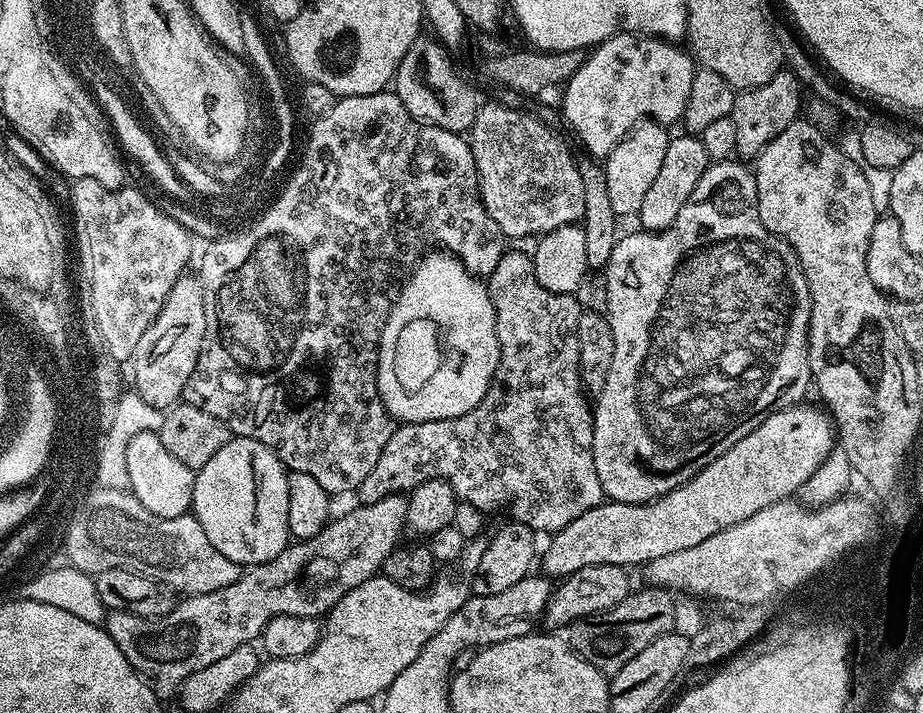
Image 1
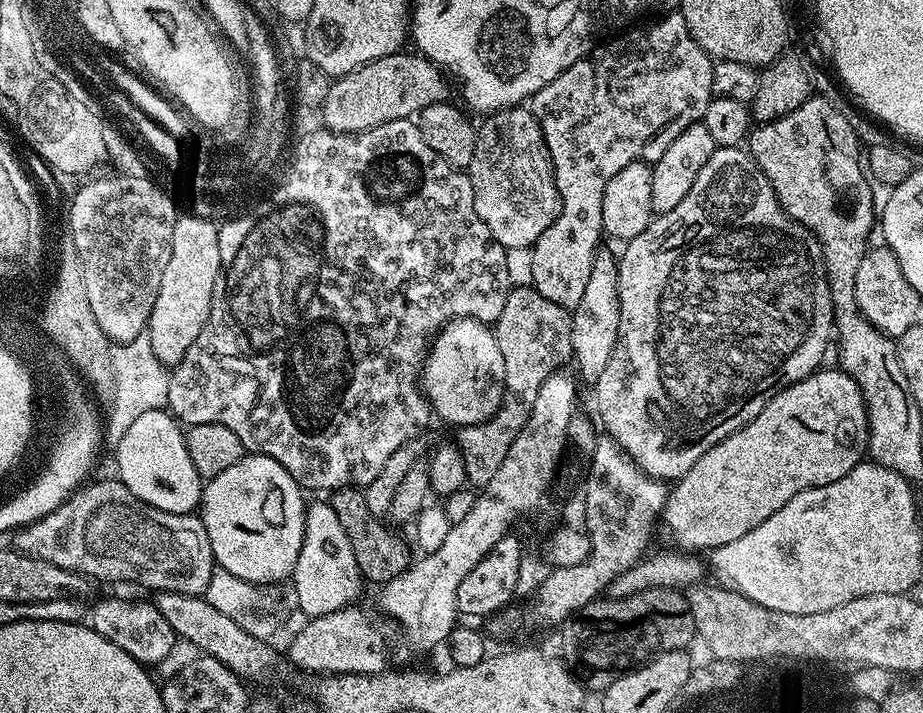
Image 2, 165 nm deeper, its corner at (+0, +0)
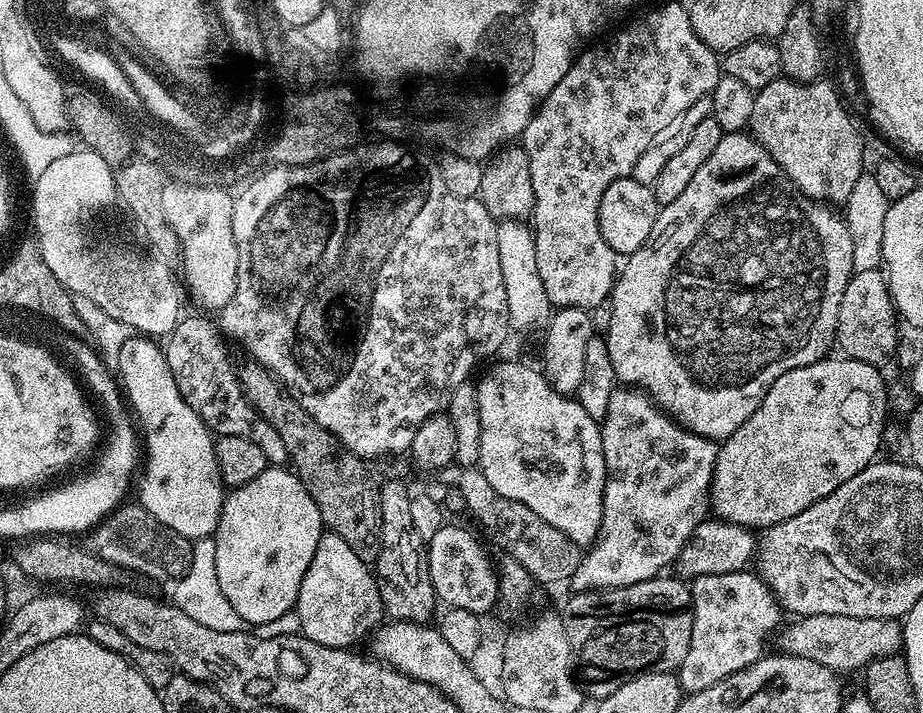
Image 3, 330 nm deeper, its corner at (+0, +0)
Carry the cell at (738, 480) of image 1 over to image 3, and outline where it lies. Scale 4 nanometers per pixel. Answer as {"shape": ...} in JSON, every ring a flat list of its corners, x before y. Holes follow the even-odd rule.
{"shape":[[832,359,786,370,766,390,766,398,762,398,758,410,717,447,710,508,719,519,753,530,770,529,786,522,786,518,794,518,794,514,802,514,806,506,834,494,842,482,850,482,854,474,877,459,876,451,884,436,884,411,888,408,888,392,880,373,883,371,861,360]]}

